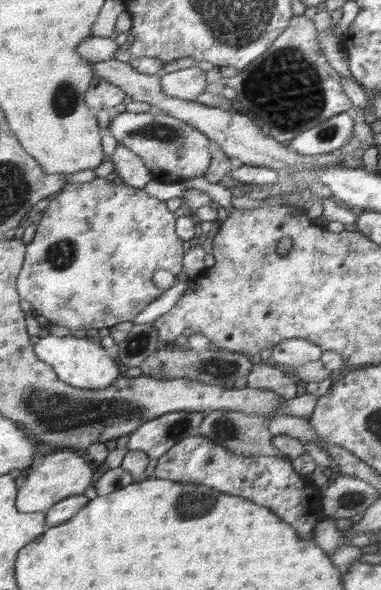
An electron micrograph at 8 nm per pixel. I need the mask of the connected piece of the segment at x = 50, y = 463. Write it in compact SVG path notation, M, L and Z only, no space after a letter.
M59 450L46 456L41 466L30 470L27 480L20 488L18 507L23 512L48 512L53 506L71 496L83 495L95 482L95 470L77 450Z

